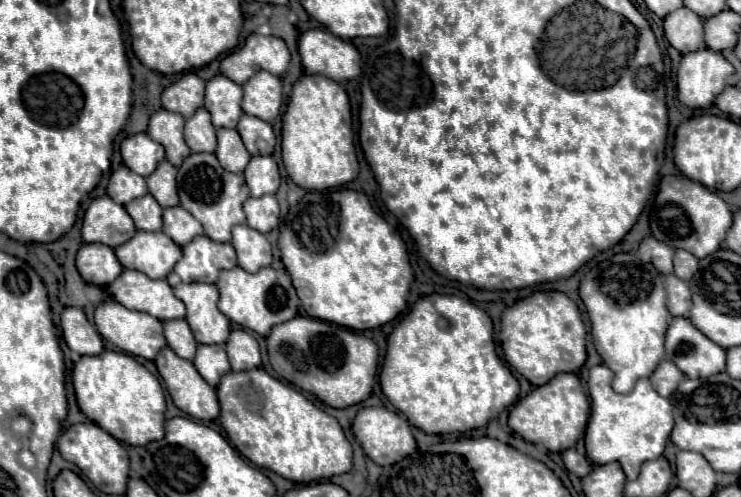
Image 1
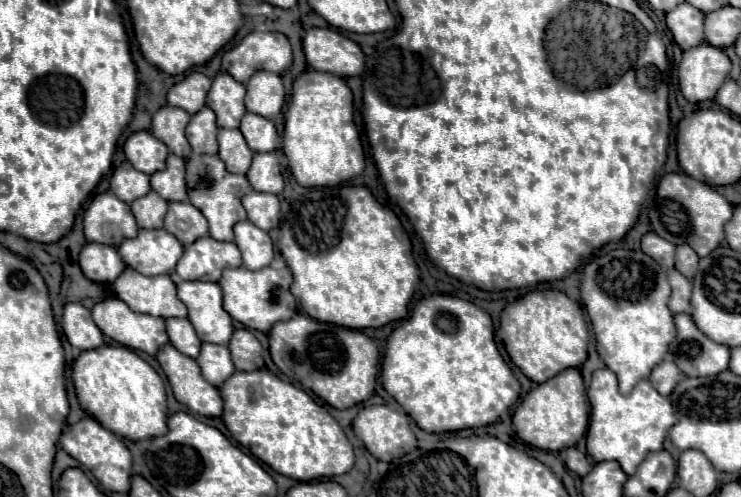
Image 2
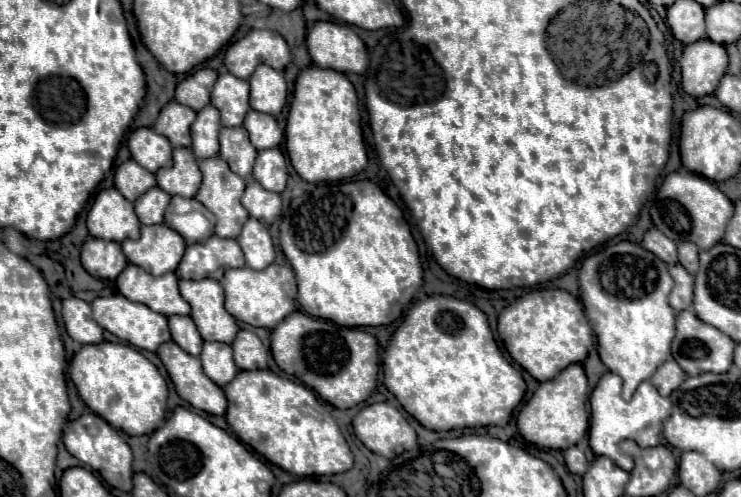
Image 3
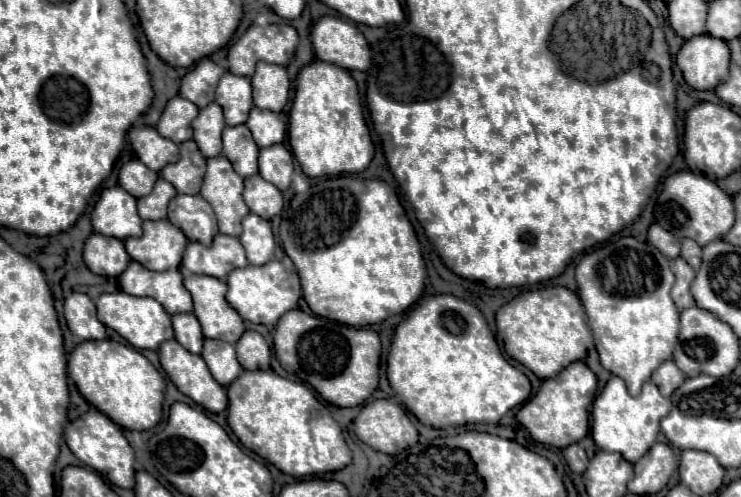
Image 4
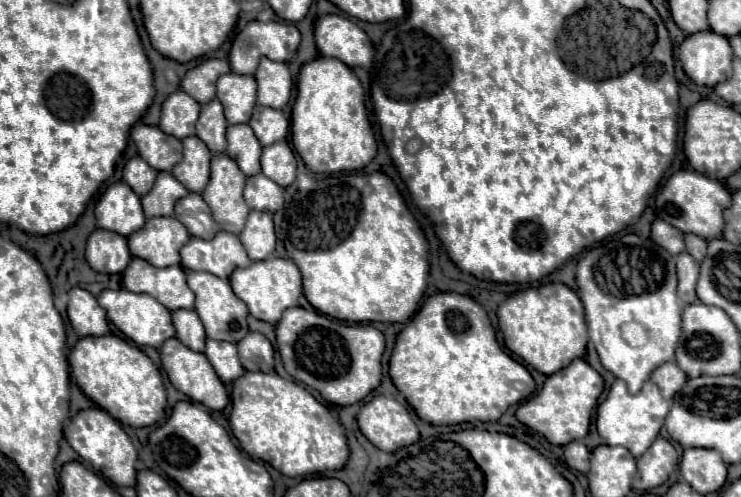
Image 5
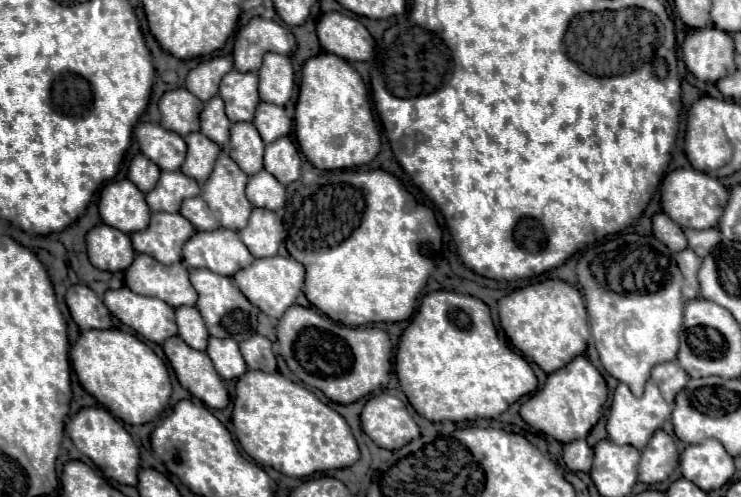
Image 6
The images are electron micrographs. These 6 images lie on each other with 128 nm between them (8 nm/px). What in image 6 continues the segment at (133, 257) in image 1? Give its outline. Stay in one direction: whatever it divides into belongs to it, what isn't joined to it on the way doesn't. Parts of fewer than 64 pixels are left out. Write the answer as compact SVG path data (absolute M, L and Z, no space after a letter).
M156 212L150 218L150 226L130 234L130 238L136 252L148 254L162 264L174 264L180 262L180 248L192 234L192 224L178 212Z

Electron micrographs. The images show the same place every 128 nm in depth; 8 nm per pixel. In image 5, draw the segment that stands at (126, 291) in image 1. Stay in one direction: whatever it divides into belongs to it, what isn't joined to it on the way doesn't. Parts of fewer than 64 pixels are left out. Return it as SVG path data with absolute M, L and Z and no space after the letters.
M132 258L122 274L122 286L128 292L142 292L156 298L170 312L192 308L194 296L186 284L186 272L180 266L156 268L146 260Z

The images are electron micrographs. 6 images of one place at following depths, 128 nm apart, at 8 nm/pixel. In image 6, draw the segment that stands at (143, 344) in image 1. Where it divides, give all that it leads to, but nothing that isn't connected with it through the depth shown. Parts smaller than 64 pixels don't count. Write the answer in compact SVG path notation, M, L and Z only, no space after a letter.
M122 286L118 290L106 290L102 300L122 324L150 342L162 344L166 338L178 332L174 322L174 308L160 298L140 296Z

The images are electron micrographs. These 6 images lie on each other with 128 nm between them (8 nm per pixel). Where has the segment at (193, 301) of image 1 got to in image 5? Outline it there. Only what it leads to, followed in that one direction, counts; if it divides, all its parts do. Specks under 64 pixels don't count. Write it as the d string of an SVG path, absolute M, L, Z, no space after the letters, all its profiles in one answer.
M188 272L188 286L196 296L196 312L206 328L206 336L212 340L226 340L226 342L240 342L250 330L246 324L248 308L246 304L232 292L228 280L220 280L210 272Z

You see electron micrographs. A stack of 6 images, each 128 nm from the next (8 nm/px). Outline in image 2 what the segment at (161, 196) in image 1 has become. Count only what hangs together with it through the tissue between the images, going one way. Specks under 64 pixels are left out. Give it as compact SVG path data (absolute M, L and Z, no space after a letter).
M170 154L166 160L166 168L150 176L150 186L166 202L186 202L188 196L184 188L184 160Z

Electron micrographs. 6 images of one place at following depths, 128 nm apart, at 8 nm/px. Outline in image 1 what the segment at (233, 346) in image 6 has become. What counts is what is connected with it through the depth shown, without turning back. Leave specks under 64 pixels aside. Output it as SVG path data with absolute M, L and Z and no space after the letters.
M216 344L198 346L194 366L210 386L216 386L220 382L220 378L226 372L230 372L230 364L228 364L224 346L216 346Z

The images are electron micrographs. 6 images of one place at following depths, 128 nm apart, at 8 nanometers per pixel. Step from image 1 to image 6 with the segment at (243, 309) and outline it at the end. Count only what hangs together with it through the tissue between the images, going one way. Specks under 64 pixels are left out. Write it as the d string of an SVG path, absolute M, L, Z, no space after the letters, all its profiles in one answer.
M270 256L254 260L248 268L242 268L234 276L236 286L240 292L250 300L250 304L258 306L264 314L280 318L286 308L290 308L304 286L304 266L296 262L294 258L282 258L282 256Z

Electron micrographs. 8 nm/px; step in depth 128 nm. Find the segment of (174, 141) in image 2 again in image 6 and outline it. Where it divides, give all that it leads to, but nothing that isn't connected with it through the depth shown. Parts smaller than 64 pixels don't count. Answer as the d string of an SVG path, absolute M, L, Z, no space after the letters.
M176 88L170 90L162 96L160 104L160 126L166 130L172 130L180 136L186 136L190 132L196 132L200 128L198 124L198 114L204 108L204 102L192 96L186 88Z

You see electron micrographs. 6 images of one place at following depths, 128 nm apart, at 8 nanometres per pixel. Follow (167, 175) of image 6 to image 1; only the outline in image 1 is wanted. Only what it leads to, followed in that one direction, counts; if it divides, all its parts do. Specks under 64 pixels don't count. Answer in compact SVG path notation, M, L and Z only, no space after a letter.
M150 194L128 202L124 208L132 216L134 226L138 230L146 230L146 232L162 230L162 208Z

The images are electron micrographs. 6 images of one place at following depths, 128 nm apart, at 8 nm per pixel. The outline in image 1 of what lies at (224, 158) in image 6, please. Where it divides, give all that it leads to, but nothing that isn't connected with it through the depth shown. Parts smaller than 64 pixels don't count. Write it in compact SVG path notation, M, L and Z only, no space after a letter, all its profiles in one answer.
M190 154L178 168L180 206L188 210L204 228L204 234L214 242L230 242L230 228L246 222L242 204L250 196L242 174L232 174L220 166L214 154Z

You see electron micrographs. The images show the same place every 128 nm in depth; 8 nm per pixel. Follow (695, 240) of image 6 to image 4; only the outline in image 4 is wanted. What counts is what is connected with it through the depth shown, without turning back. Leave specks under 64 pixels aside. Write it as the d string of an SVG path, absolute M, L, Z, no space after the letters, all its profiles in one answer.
M682 240L682 254L680 254L694 270L700 268L700 258L702 258L702 248L694 240Z

